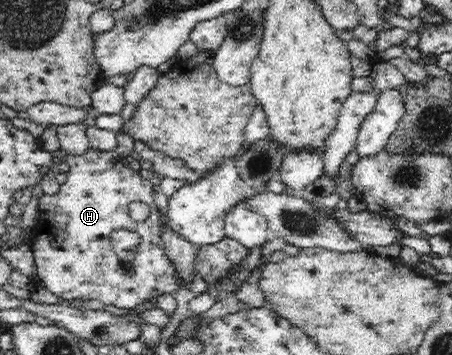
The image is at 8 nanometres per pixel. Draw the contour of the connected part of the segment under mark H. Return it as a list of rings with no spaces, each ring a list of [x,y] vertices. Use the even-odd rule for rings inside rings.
[[[91,148],[83,155],[66,157],[69,171],[64,175],[64,181],[59,185],[57,193],[38,194],[37,219],[35,226],[28,234],[29,251],[33,257],[34,273],[29,277],[32,290],[47,289],[63,301],[61,305],[71,301],[99,301],[105,305],[131,310],[138,307],[148,298],[156,298],[166,292],[175,293],[178,289],[177,280],[171,263],[168,263],[164,242],[160,229],[160,215],[153,201],[154,187],[149,179],[144,179],[139,171],[128,167],[124,157],[117,151],[100,151]],[[141,201],[148,205],[150,215],[142,223],[137,223],[128,214],[129,205]],[[118,228],[133,229],[141,236],[141,251],[138,253],[139,271],[135,275],[125,275],[122,265],[108,243],[109,235]]]

